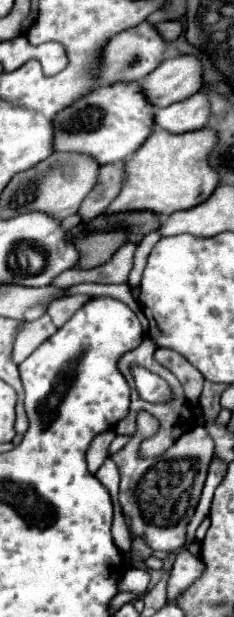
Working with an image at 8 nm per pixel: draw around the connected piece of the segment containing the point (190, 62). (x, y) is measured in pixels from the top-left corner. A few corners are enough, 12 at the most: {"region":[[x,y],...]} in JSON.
{"region":[[198,56],[164,60],[140,84],[154,106],[204,86]]}

